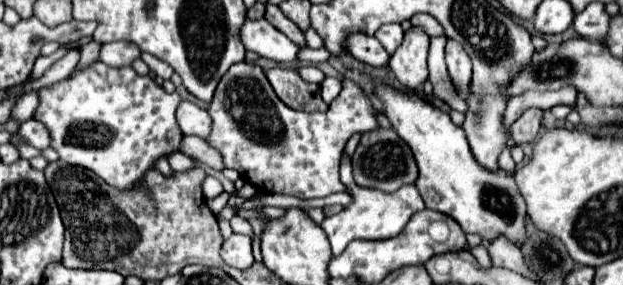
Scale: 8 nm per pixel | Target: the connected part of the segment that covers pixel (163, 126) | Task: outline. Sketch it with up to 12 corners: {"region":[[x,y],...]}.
{"region":[[96,61],[40,89],[62,161],[130,189],[182,99]]}

